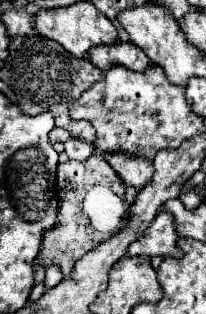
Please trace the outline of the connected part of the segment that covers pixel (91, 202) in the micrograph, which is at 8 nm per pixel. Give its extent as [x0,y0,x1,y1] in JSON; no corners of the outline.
[35,154,135,278]

